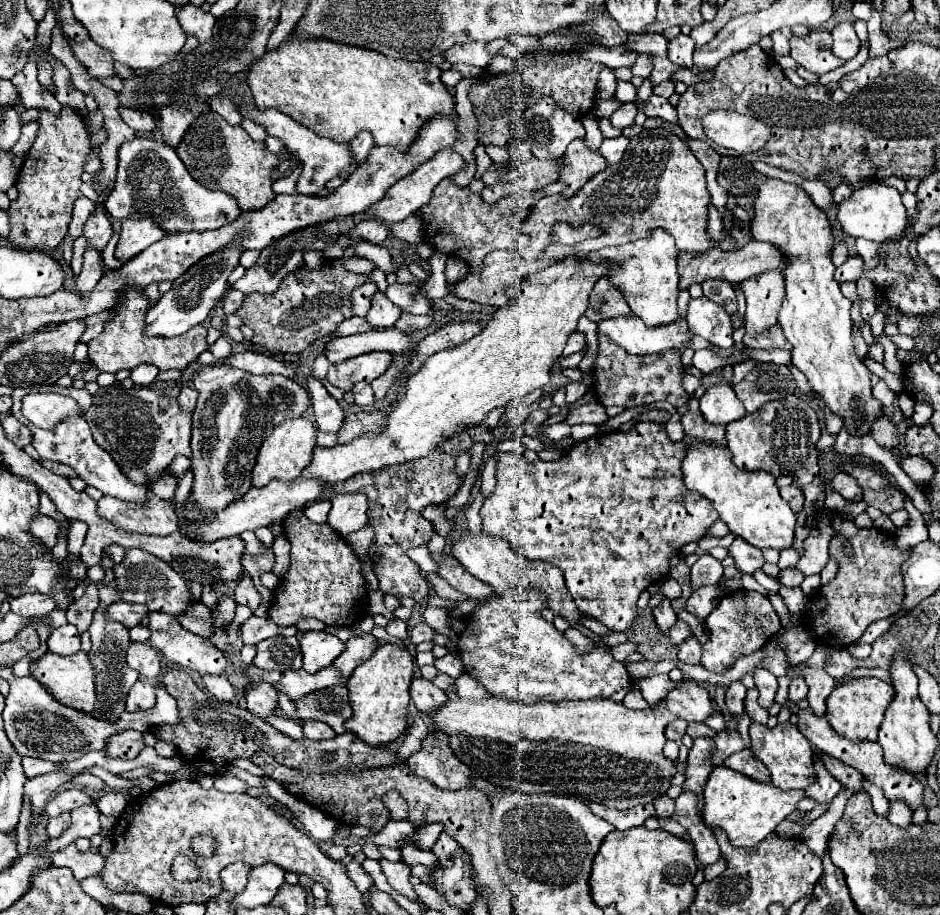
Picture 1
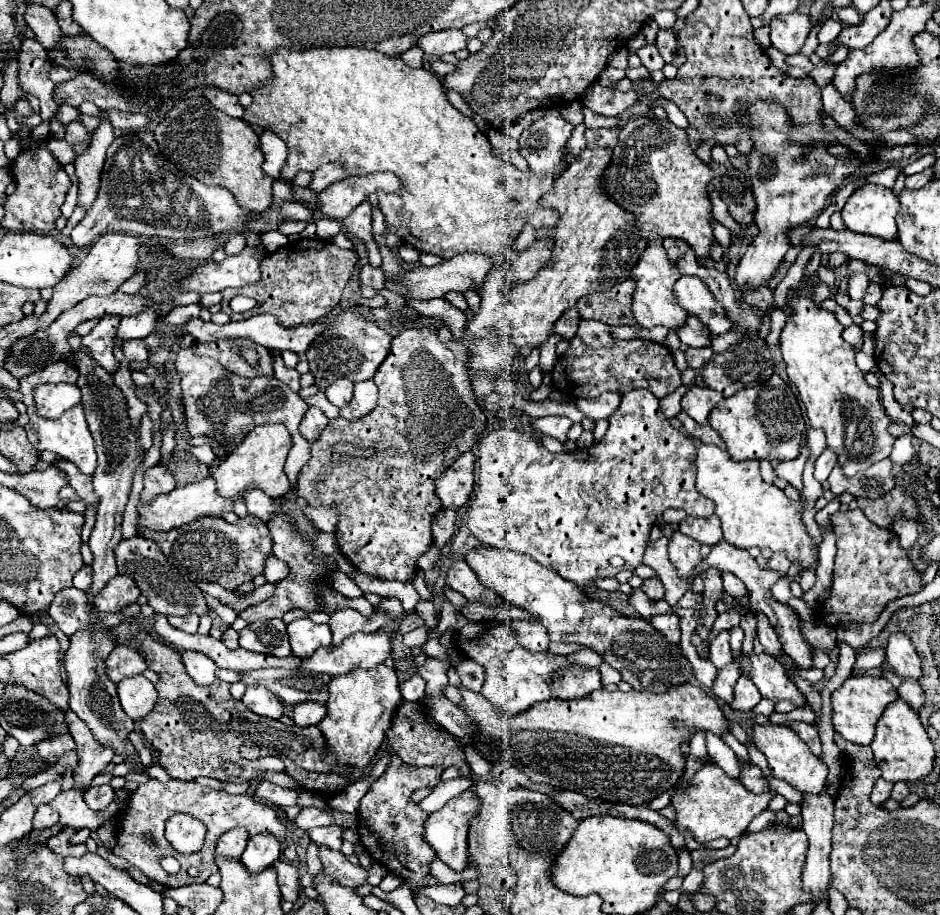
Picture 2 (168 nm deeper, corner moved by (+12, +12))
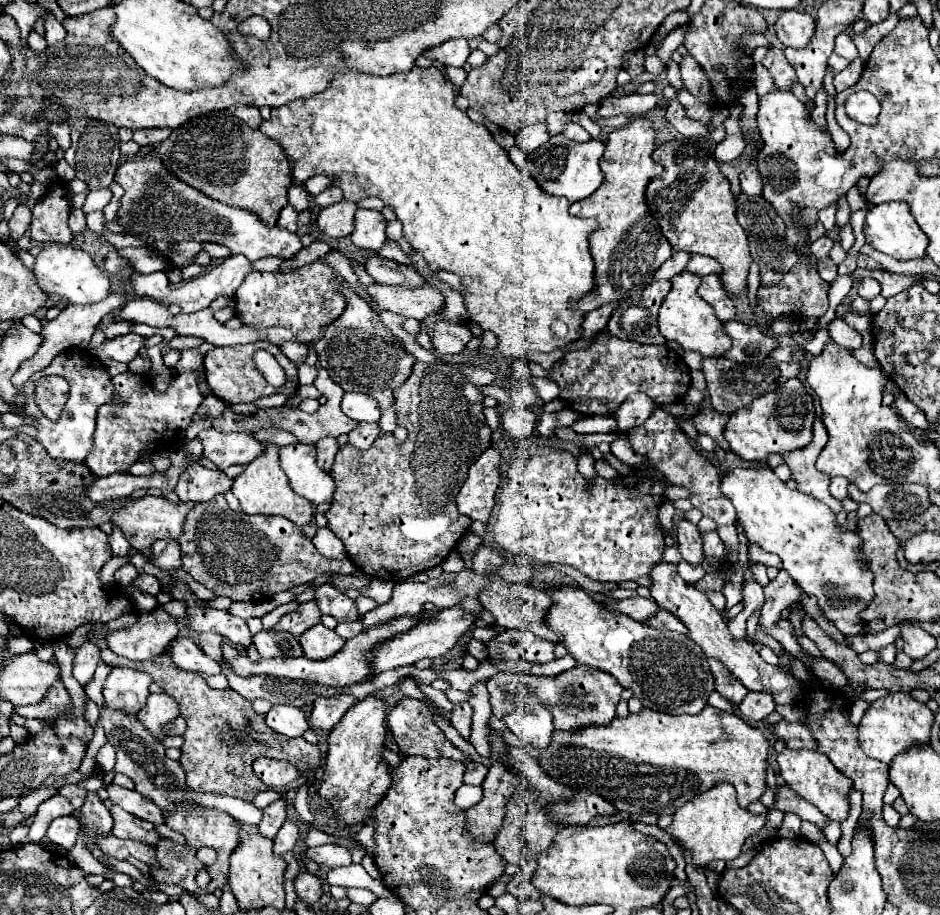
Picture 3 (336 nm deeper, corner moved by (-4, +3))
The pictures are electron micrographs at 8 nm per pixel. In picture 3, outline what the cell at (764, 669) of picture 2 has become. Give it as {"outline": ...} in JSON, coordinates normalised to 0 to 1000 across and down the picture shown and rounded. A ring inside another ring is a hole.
{"outline":[[[702,614],[694,623],[691,632],[694,632],[691,647],[694,647],[694,654],[700,658],[700,662],[704,667],[711,667],[711,669],[719,671],[730,682],[730,686],[734,689],[734,697],[749,710],[749,715],[753,719],[762,719],[764,723],[768,723],[781,737],[781,741],[787,743],[796,754],[817,756],[817,758],[821,758],[821,763],[823,763],[826,769],[845,769],[845,765],[851,765],[855,761],[857,750],[851,748],[843,737],[836,737],[830,728],[815,726],[809,719],[809,715],[804,713],[804,708],[802,708],[800,702],[796,702],[796,699],[781,702],[781,697],[779,697],[772,680],[768,678],[766,669],[757,662],[757,658],[753,656],[753,651],[747,649],[747,647],[743,647],[730,634],[726,634],[717,616]]]}

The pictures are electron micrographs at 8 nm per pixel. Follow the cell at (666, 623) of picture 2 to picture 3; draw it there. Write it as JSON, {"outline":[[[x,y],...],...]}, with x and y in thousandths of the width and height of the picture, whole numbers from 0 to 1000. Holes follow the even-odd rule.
{"outline":[[[702,667],[696,675],[689,678],[691,684],[696,686],[709,686],[709,689],[717,689],[717,691],[723,691],[723,693],[732,693],[732,686],[728,684],[728,680],[723,680],[723,675],[719,675],[717,671],[711,671],[706,667]]]}

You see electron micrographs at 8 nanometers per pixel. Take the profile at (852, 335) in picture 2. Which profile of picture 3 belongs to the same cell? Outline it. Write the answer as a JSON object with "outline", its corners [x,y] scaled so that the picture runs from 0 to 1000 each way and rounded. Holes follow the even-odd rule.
{"outline":[[[887,348],[883,352],[881,361],[883,361],[883,369],[887,374],[891,374],[894,378],[898,378],[898,380],[906,380],[909,383],[909,380],[917,378],[917,365],[911,363],[909,358],[904,358],[896,348]]]}

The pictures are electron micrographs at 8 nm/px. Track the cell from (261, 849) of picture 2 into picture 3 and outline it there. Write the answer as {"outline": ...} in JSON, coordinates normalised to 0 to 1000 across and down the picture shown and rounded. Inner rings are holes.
{"outline":[[[304,896],[304,898],[300,901],[300,905],[298,905],[298,909],[296,909],[294,916],[291,916],[291,927],[289,927],[289,929],[291,929],[291,936],[302,938],[302,933],[304,933],[306,929],[313,929],[313,927],[315,927],[317,916],[319,916],[317,903],[315,903],[313,898]]]}

